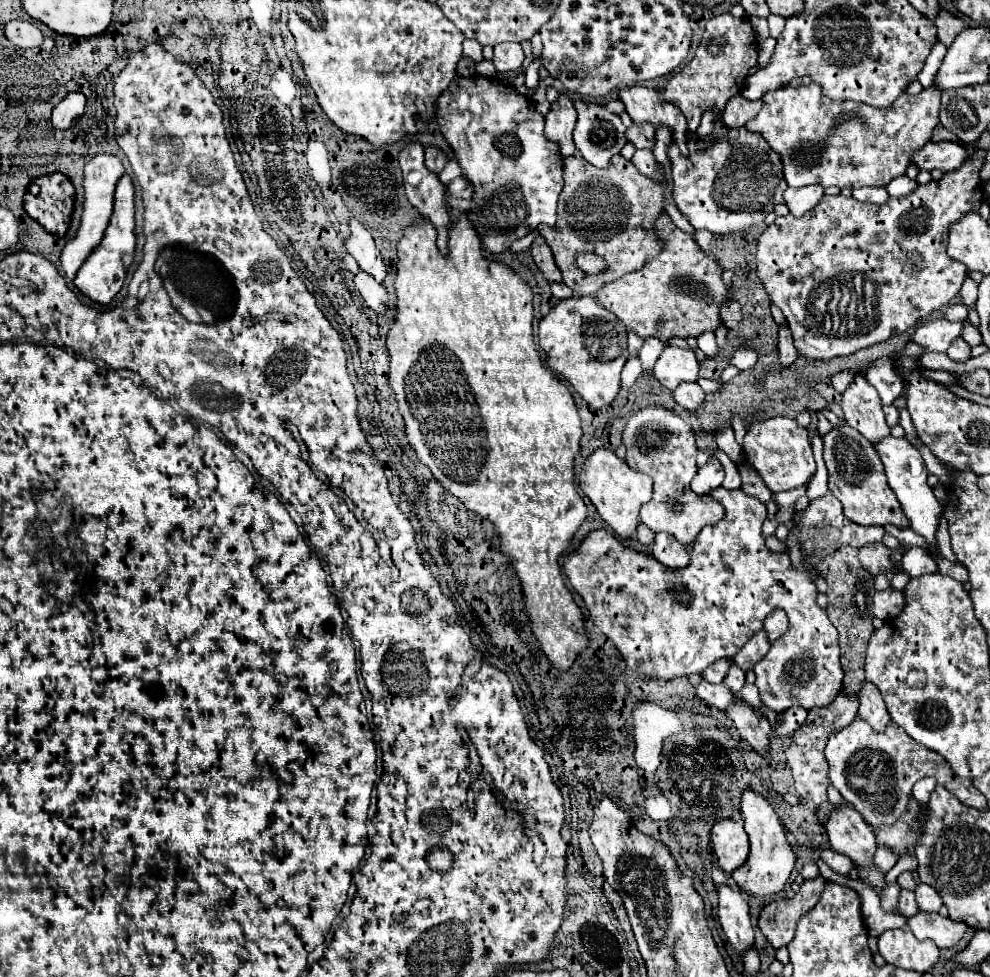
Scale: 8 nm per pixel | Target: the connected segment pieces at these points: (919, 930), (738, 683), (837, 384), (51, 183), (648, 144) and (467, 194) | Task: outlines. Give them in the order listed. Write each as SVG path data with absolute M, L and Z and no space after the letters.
M921 911L909 917L909 929L917 939L931 939L939 949L953 947L965 933L967 925L953 921L951 917L943 917L939 913Z
M731 665L727 677L725 677L725 685L733 691L733 693L739 693L745 685L745 671L739 669L737 665Z
M837 373L837 375L833 375L831 377L831 387L837 391L837 393L843 393L845 391L845 387L851 383L851 377L853 377L855 373Z
M51 173L33 183L39 187L39 193L25 193L25 211L49 233L63 237L75 207L75 189L69 177L63 173Z
M651 123L631 125L625 135L637 149L653 149L655 145L655 127L651 127Z
M457 177L447 185L447 191L451 197L459 197L459 199L471 199L473 191L471 191L471 183L467 183L467 179Z

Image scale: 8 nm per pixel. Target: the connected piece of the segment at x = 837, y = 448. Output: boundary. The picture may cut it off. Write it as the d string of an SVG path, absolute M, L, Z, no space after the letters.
M835 427L823 437L825 465L829 469L829 489L843 503L843 513L861 525L895 525L909 527L895 493L891 491L883 463L867 439L851 427Z

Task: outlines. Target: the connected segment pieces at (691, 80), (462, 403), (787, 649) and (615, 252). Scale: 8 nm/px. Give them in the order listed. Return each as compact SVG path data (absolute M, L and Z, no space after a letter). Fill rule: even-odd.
M729 13L713 15L707 21L703 39L695 51L695 57L665 85L663 99L677 105L687 117L689 131L699 127L701 113L717 107L725 109L727 101L743 89L743 81L749 71L757 65L757 39L751 29L749 19L737 19ZM729 45L729 47L727 47Z
M459 211L451 219L447 255L435 243L435 227L427 219L421 219L403 231L395 265L397 317L387 333L387 349L389 353L403 353L403 365L415 367L411 367L407 379L389 381L405 419L407 439L421 463L433 471L451 495L459 497L467 509L495 525L501 553L511 557L521 579L531 627L543 653L553 667L569 669L575 657L587 647L587 637L583 615L563 583L557 559L587 517L587 507L577 495L573 477L581 423L571 391L545 367L535 343L531 331L533 291L517 271L485 257L479 233L465 211Z
M717 487L711 495L723 505L725 515L719 523L703 527L699 539L691 545L691 563L683 571L671 571L663 567L651 553L641 553L625 547L611 531L595 529L587 533L581 545L563 557L563 573L571 587L585 601L591 613L593 625L605 633L623 655L627 667L647 677L677 679L705 671L713 661L735 655L761 627L763 619L777 607L789 615L789 633L779 637L769 653L755 665L757 687L765 707L773 711L785 711L789 707L825 707L843 689L843 669L839 663L837 629L827 619L827 613L815 603L817 589L811 581L815 567L803 559L801 567L793 567L789 561L789 549L785 553L773 553L765 547L762 525L767 516L764 503L755 497L735 489Z
M615 155L607 169L595 167L583 157L565 159L565 187L559 199L557 223L553 227L539 225L537 229L553 251L555 263L563 275L563 283L567 283L575 293L595 295L603 283L637 271L647 259L657 255L659 247L663 247L653 225L659 215L665 215L663 193L667 189L667 175L661 163L657 167L663 181L653 181L651 177L637 173L635 165L621 155ZM579 251L591 251L607 259L607 271L599 275L583 275L583 271L575 267L575 255Z

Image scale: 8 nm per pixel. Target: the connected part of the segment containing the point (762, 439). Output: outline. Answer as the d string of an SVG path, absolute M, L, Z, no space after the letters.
M771 417L753 423L747 429L747 435L743 437L743 453L745 461L755 467L755 471L761 475L771 493L801 487L815 473L815 459L809 441L809 431L789 417Z

